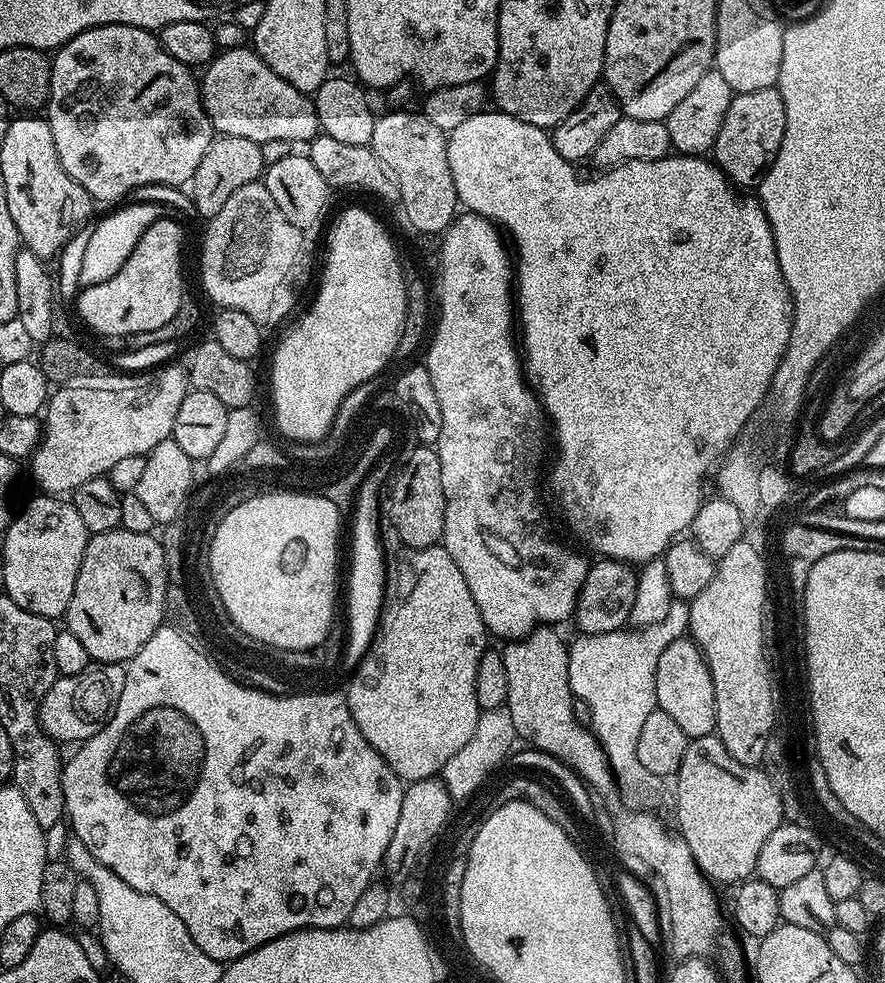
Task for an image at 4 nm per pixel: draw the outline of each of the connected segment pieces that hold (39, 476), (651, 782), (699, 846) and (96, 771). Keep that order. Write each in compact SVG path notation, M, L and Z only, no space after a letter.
M168 364L165 368L160 366L155 371L156 384L148 384L148 388L136 388L136 392L66 392L60 386L49 395L40 444L30 457L32 476L41 493L70 494L82 486L82 482L105 475L110 466L122 462L122 458L147 456L154 446L158 446L158 442L171 437L178 406L182 406L182 398L186 398L190 391L188 374L181 365L179 368L176 364Z
M673 602L669 608L669 613L666 614L660 622L654 622L653 625L644 627L633 627L631 630L621 630L611 632L610 634L590 634L589 636L580 634L577 635L576 641L571 641L568 650L568 673L570 674L570 682L568 685L572 687L572 695L577 701L584 700L584 704L588 707L588 716L592 719L590 723L590 731L596 735L596 741L602 746L602 750L608 759L608 765L612 767L612 773L617 785L620 784L633 796L636 800L644 800L648 796L648 792L652 792L656 788L657 781L652 775L645 770L642 762L638 762L638 734L642 730L643 724L646 722L647 716L654 711L656 706L656 667L658 666L658 658L662 658L662 650L666 650L666 646L670 646L670 642L681 639L688 632L688 604L684 602Z
M698 736L688 741L688 749L682 758L682 766L676 771L676 824L678 835L690 846L694 862L709 881L717 885L735 886L751 877L756 871L758 853L766 838L778 830L784 820L783 804L779 790L772 784L764 770L751 768L734 758L722 746L719 736Z
M172 626L171 628L168 627L160 627L152 635L150 642L146 642L146 646L142 646L142 650L138 650L135 658L128 661L126 665L128 669L126 686L122 686L122 698L118 698L118 706L112 717L106 722L106 726L102 726L102 730L98 730L98 734L94 734L89 740L83 741L75 749L77 752L69 760L67 757L64 764L64 773L62 774L62 794L64 795L66 820L67 823L72 823L72 828L76 831L73 832L75 839L84 843L86 850L99 864L106 866L114 874L118 874L118 878L122 878L122 882L126 882L126 886L130 886L135 892L150 894L154 898L158 898L158 902L162 902L171 912L178 914L178 918L182 918L182 926L186 926L186 930L190 930L190 938L194 938L194 942L198 942L198 946L205 954L210 954L210 958L221 962L231 962L242 958L258 946L262 946L279 936L299 932L301 928L345 927L350 918L350 910L354 910L354 902L358 902L358 898L362 898L362 894L367 890L369 884L373 883L375 876L372 875L375 874L376 868L378 872L378 869L384 863L386 846L390 846L390 838L394 838L394 826L398 826L398 814L402 810L405 785L400 777L394 774L394 770L390 770L390 766L372 749L370 742L366 742L366 738L362 738L362 733L356 732L356 728L352 728L354 721L348 719L347 706L343 695L336 692L327 692L323 696L313 697L312 699L290 701L272 700L268 699L267 696L257 695L253 690L248 690L245 686L233 682L222 670L216 672L209 657L195 643L192 645L191 642L193 643L193 641L183 631Z

